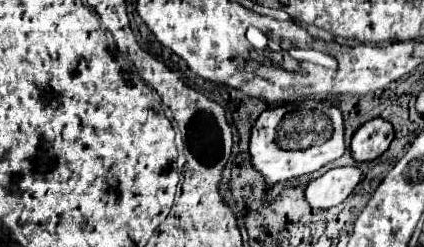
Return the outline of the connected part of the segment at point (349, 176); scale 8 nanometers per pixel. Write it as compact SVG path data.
M356 166L332 168L308 184L306 200L312 208L332 208L350 196L360 176L362 172Z

